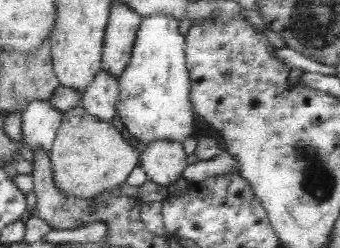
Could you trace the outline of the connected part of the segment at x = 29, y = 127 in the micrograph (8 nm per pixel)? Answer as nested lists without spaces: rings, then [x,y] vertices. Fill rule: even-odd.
[[[49,99],[33,100],[22,111],[24,145],[30,150],[51,150],[63,112],[54,108]]]

